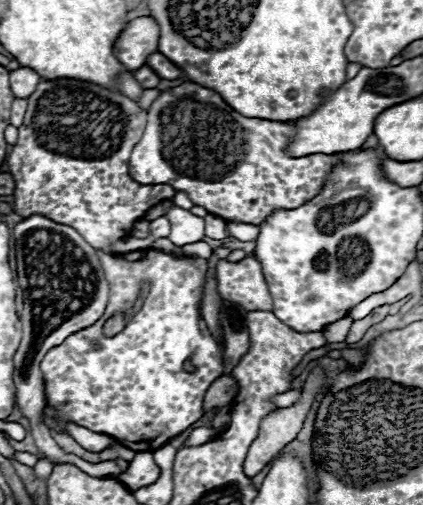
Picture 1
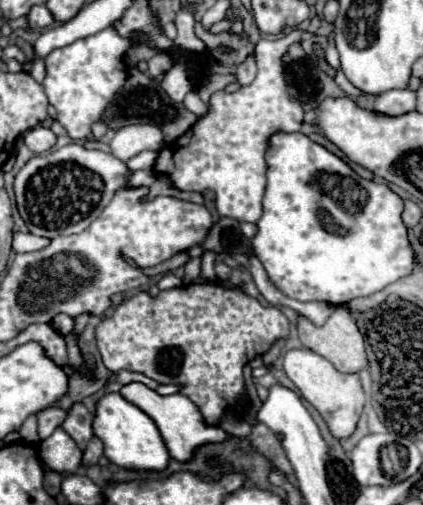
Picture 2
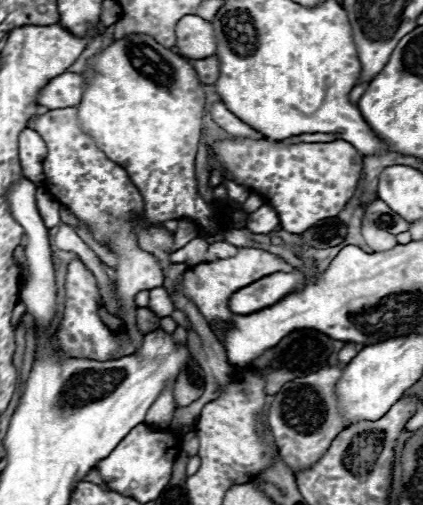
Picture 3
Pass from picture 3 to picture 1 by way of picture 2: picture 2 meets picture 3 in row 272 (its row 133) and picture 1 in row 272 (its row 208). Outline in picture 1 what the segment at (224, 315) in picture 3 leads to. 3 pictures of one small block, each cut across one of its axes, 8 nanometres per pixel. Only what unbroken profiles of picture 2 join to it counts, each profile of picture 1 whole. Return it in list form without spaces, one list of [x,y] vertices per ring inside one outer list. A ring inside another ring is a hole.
[[[252,256],[240,262],[218,262],[218,292],[222,298],[238,302],[248,310],[272,310],[262,268]]]

